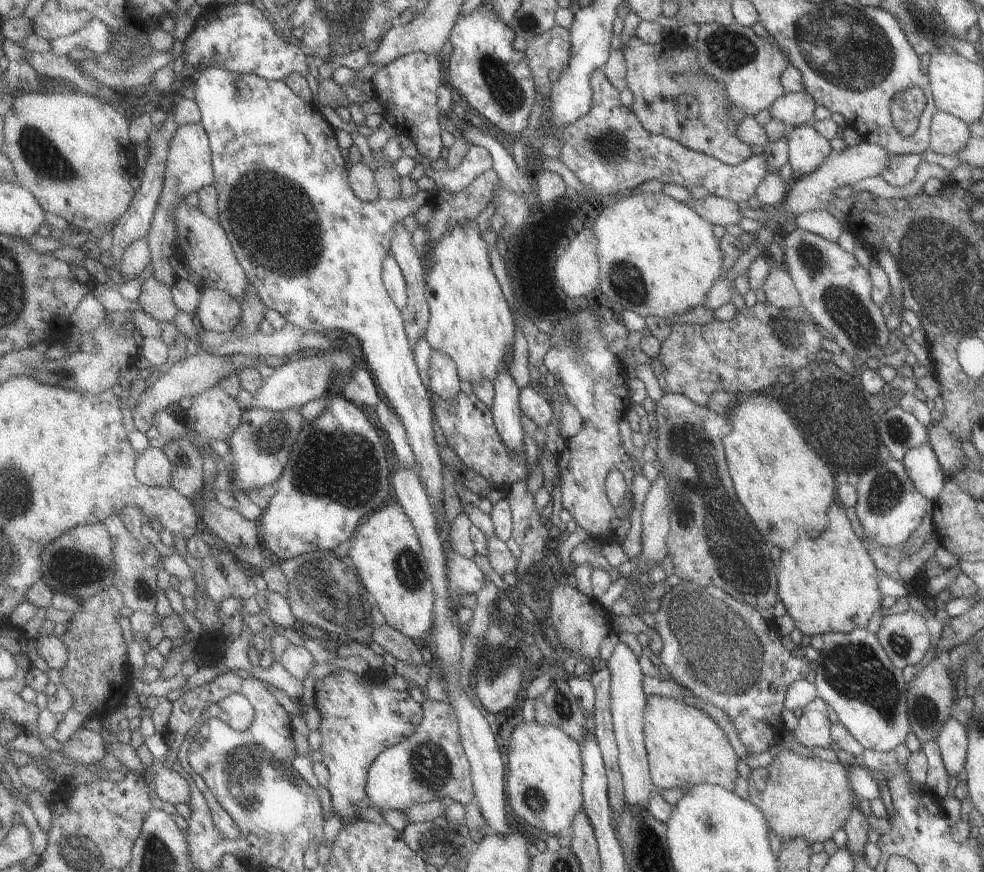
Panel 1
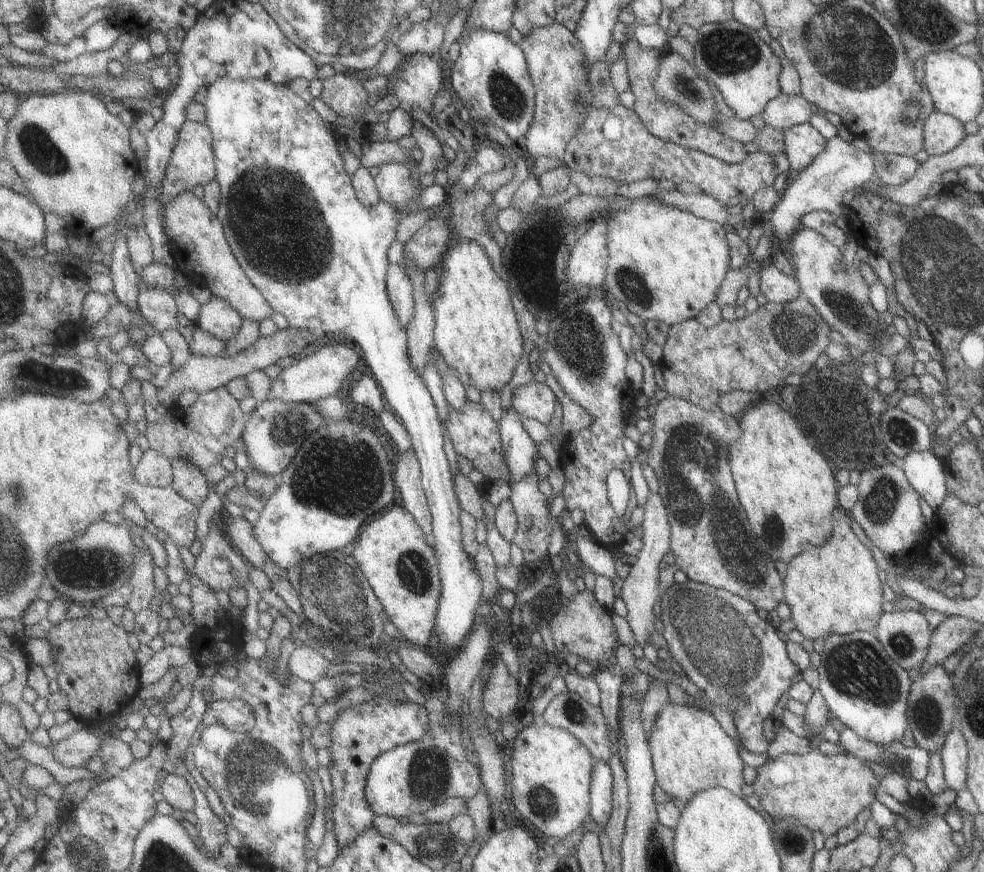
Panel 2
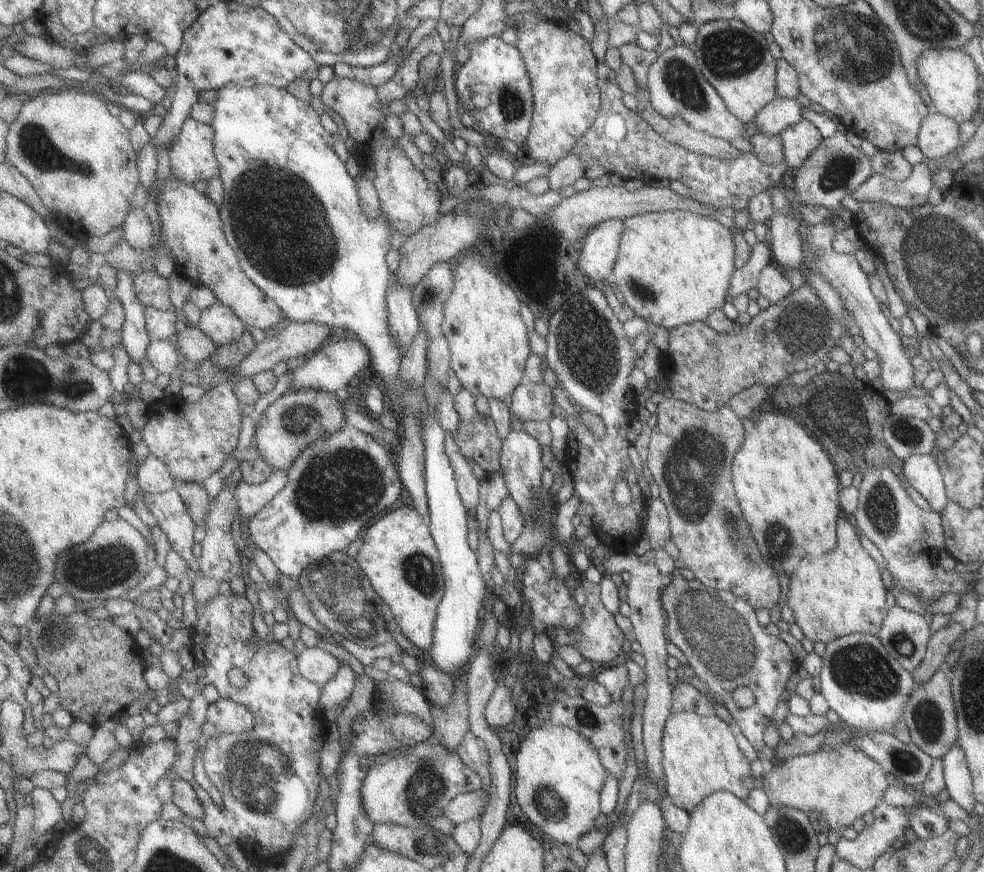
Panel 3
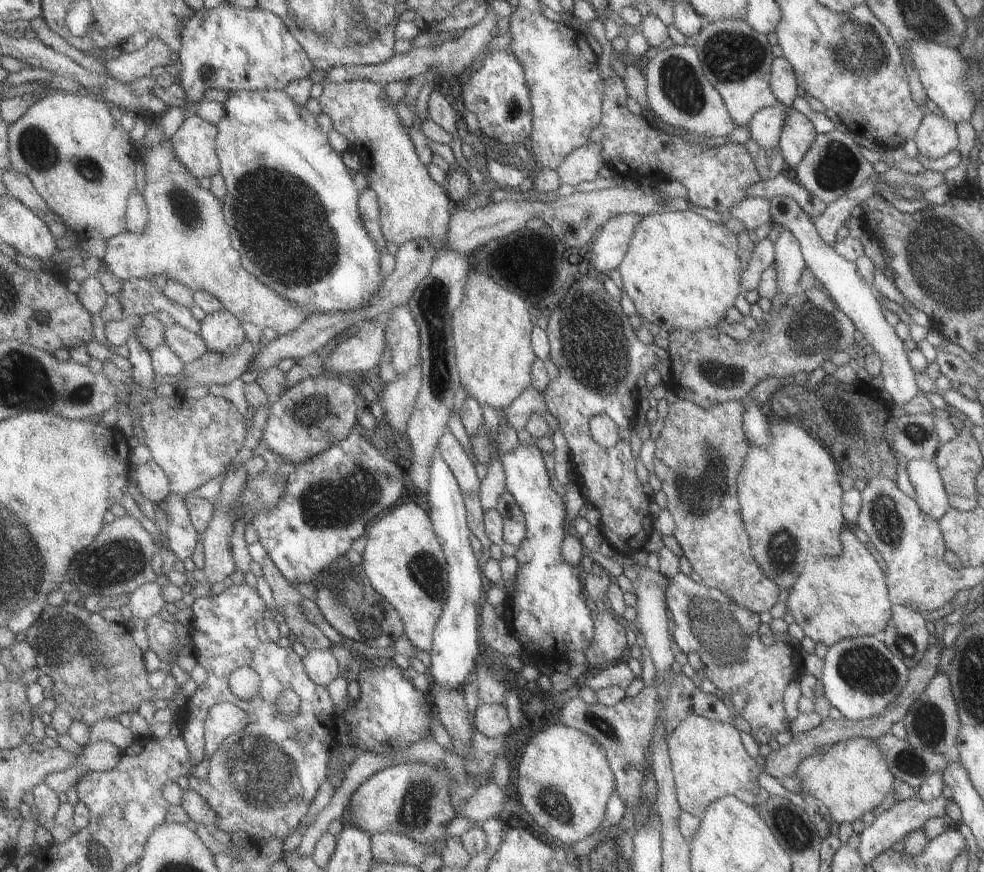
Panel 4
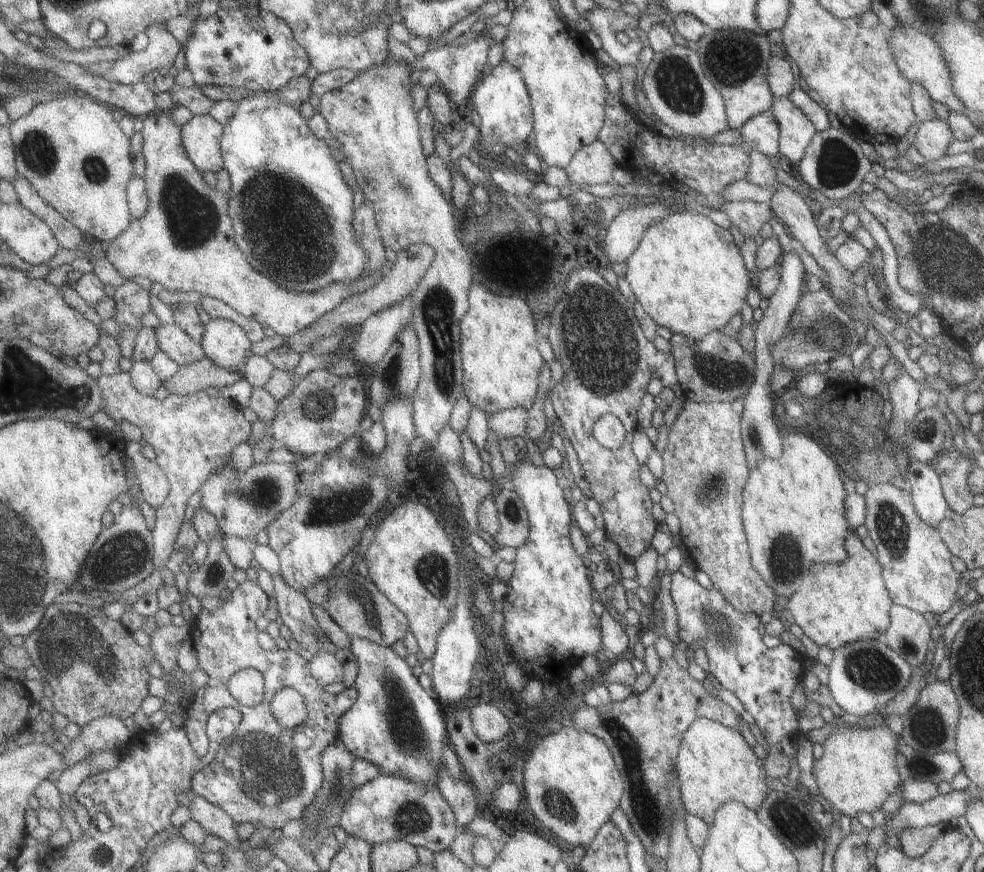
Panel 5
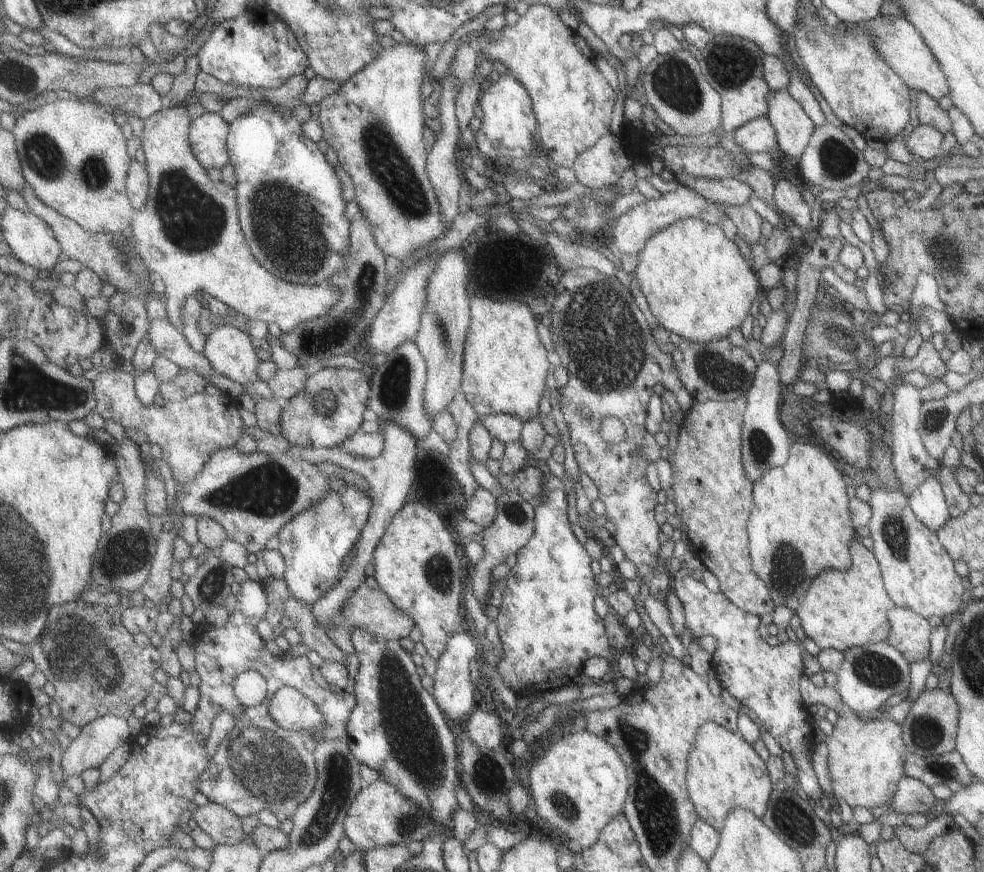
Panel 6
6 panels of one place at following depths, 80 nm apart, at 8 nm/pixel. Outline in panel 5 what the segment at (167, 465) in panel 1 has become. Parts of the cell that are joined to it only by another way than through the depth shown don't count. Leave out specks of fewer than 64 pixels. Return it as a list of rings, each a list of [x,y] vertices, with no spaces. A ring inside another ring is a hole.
[[[132,441],[126,442],[126,456],[134,462],[135,476],[144,500],[155,510],[158,509],[170,493],[168,476],[156,460],[149,460]]]

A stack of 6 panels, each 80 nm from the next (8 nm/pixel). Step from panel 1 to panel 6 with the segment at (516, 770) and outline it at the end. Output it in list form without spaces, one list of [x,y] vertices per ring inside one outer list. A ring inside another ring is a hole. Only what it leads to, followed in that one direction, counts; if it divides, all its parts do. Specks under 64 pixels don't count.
[[[585,730],[565,735],[558,742],[553,742],[543,756],[529,772],[528,788],[531,791],[537,814],[551,826],[558,828],[569,838],[571,846],[579,849],[592,847],[600,837],[601,831],[624,810],[632,785],[628,764],[621,753],[603,737]]]

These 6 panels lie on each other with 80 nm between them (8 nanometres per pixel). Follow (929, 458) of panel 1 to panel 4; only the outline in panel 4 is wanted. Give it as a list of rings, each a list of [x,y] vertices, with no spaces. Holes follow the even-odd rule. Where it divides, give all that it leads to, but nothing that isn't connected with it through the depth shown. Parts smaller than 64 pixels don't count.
[[[909,459],[905,470],[915,493],[912,499],[920,511],[934,521],[939,520],[949,506],[939,471],[932,459]]]

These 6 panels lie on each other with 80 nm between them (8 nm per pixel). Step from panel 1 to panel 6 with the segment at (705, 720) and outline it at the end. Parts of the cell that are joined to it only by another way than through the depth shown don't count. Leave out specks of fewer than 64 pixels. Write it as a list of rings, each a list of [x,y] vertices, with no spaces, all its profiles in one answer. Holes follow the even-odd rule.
[[[713,721],[698,728],[698,735],[693,750],[688,758],[688,793],[701,819],[720,831],[729,813],[737,807],[753,811],[758,818],[764,815],[767,804],[771,801],[771,784],[763,760],[757,756],[753,744],[743,740],[739,732],[733,732]]]

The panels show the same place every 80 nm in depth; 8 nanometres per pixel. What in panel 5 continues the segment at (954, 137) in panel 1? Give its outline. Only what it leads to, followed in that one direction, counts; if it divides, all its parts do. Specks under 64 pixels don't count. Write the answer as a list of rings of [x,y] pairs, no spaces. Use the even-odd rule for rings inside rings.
[[[935,118],[917,125],[917,131],[911,140],[913,148],[923,156],[925,161],[940,158],[953,139],[946,122]]]

